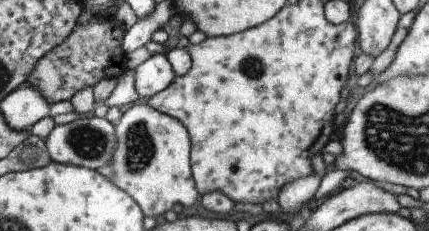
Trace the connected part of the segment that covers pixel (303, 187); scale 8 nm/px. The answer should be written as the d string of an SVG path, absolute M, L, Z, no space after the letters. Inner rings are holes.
M316 173L298 177L284 183L277 191L275 200L285 213L297 213L302 209L302 203L313 198L317 190L321 176Z

